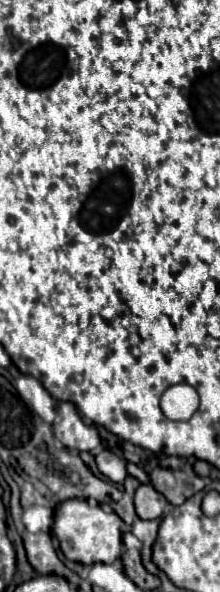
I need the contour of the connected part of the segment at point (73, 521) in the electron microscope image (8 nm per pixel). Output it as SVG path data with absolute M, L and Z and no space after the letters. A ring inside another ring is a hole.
M67 499L53 511L51 533L59 541L63 555L79 563L113 563L121 557L121 533L125 525L115 513L103 511L85 499Z

